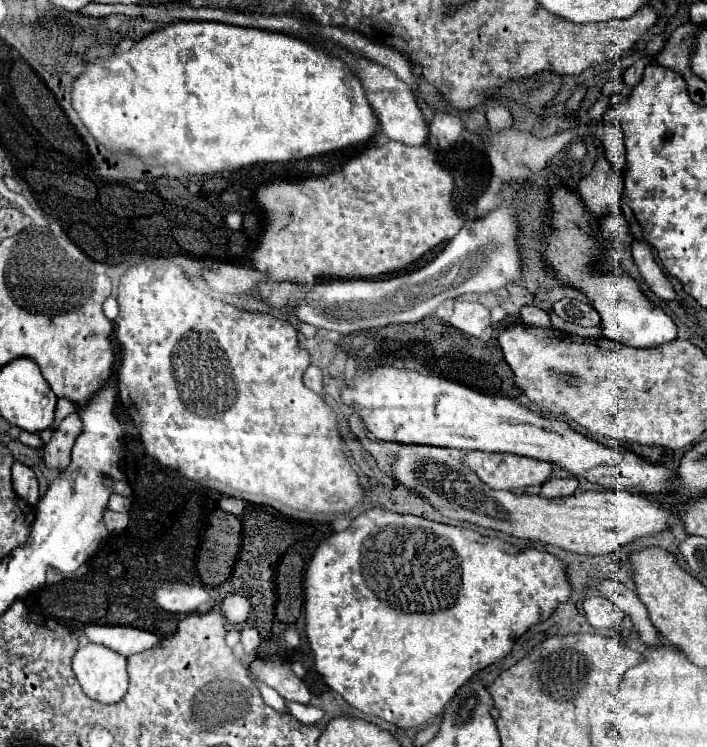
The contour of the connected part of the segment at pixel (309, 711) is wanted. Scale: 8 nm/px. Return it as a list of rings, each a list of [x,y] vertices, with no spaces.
[[[287,701],[287,711],[297,717],[301,723],[313,725],[319,723],[325,717],[325,711],[321,707],[313,707],[313,705],[299,705],[299,703],[291,703]]]

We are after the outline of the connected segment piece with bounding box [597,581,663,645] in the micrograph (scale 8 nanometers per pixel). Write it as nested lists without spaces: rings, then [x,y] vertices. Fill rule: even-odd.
[[[599,581],[597,583],[597,591],[601,595],[605,595],[607,599],[611,599],[617,607],[621,607],[633,621],[635,629],[639,631],[641,635],[641,641],[645,645],[663,645],[657,629],[653,627],[651,619],[649,619],[649,613],[647,613],[647,607],[641,603],[641,599],[637,597],[635,591],[615,583],[615,581]]]

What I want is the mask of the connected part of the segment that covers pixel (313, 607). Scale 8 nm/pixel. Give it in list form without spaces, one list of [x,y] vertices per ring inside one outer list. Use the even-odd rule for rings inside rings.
[[[369,509],[355,517],[351,525],[345,531],[333,533],[327,539],[323,539],[317,549],[313,551],[311,559],[305,565],[305,577],[303,577],[303,611],[305,611],[305,635],[311,645],[311,651],[315,655],[315,671],[321,675],[321,679],[337,691],[347,703],[351,703],[355,709],[381,717],[389,723],[395,723],[399,727],[417,727],[427,721],[431,721],[435,715],[441,713],[441,709],[449,703],[449,699],[455,695],[455,691],[469,681],[477,671],[501,661],[507,657],[515,645],[515,641],[525,635],[531,627],[551,617],[551,613],[565,601],[569,601],[573,593],[571,583],[567,581],[567,565],[547,553],[537,549],[517,549],[511,543],[505,543],[497,537],[485,537],[473,529],[465,527],[453,527],[435,523],[423,517],[415,515],[401,515],[395,511],[385,509]]]

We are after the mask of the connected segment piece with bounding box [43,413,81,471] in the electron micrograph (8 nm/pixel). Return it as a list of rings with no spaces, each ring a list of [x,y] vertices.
[[[77,413],[67,415],[59,425],[53,429],[53,437],[47,443],[47,449],[43,449],[43,463],[51,469],[65,469],[71,457],[71,447],[81,433],[81,419]]]

